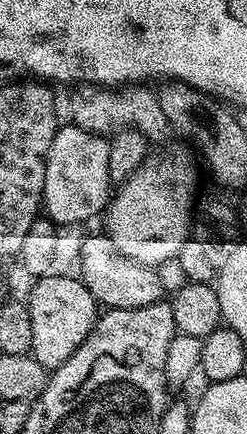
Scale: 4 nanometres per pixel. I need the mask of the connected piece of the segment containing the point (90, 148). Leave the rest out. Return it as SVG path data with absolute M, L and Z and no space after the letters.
M74 125L60 126L53 137L53 145L49 145L49 153L45 161L45 189L43 190L43 206L46 218L56 225L66 223L86 224L86 219L94 215L102 216L113 194L113 184L109 177L110 142L104 136L94 135Z

